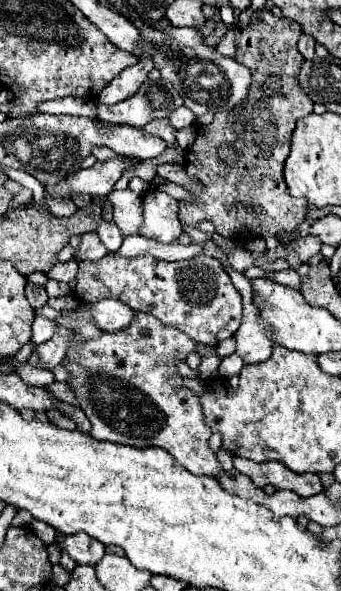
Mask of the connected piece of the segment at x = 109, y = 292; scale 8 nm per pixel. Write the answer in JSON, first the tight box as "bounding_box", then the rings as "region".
{"bounding_box":[76,252,242,346],"region":[[[118,252],[106,254],[98,262],[80,262],[76,296],[84,302],[96,298],[116,298],[136,312],[148,312],[168,326],[174,326],[206,346],[218,346],[236,332],[242,318],[242,298],[220,260],[196,256],[192,260],[164,262],[152,256],[124,258]]]}

